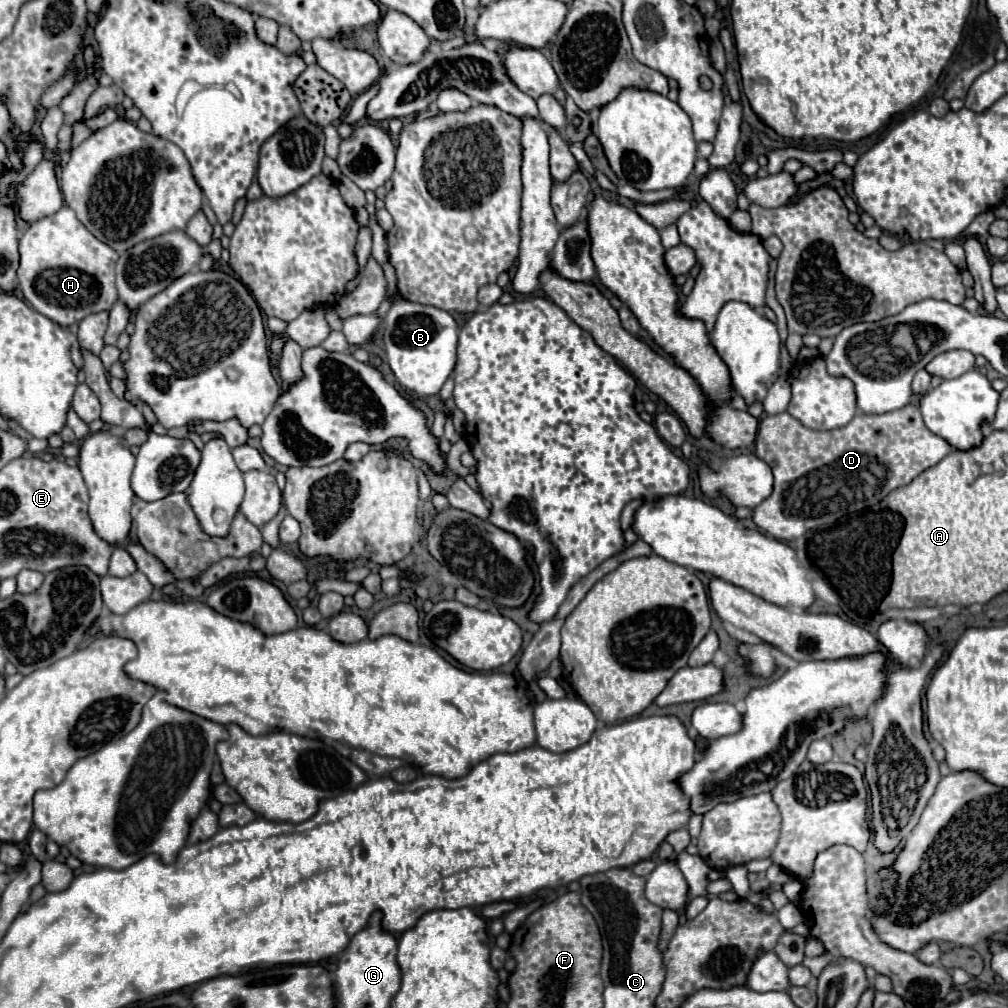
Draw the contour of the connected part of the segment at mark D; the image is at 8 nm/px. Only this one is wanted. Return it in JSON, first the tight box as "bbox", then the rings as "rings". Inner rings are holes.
{"bbox":[752,404,950,540],"rings":[[[908,404],[902,410],[894,410],[890,414],[878,414],[878,416],[856,414],[846,426],[834,430],[806,428],[788,412],[766,416],[760,422],[760,430],[756,436],[756,456],[772,466],[774,492],[766,502],[754,508],[752,520],[776,540],[800,538],[808,530],[828,526],[848,512],[858,512],[874,506],[876,502],[886,498],[892,490],[910,484],[924,470],[936,466],[948,452],[950,446],[946,446],[942,438],[926,430],[922,416],[918,414],[918,408],[914,404]]]}

